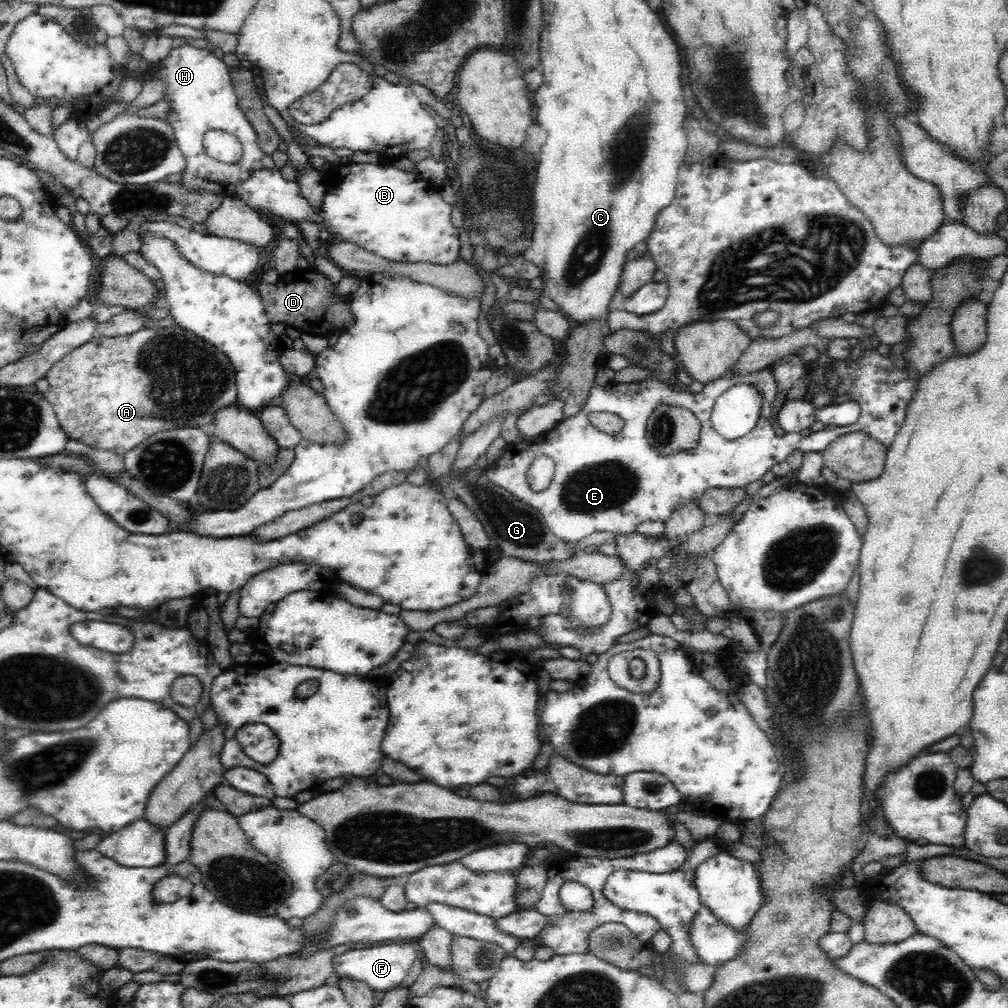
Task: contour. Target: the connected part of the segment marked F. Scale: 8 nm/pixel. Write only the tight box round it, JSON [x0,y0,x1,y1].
[332,941,419,994]

